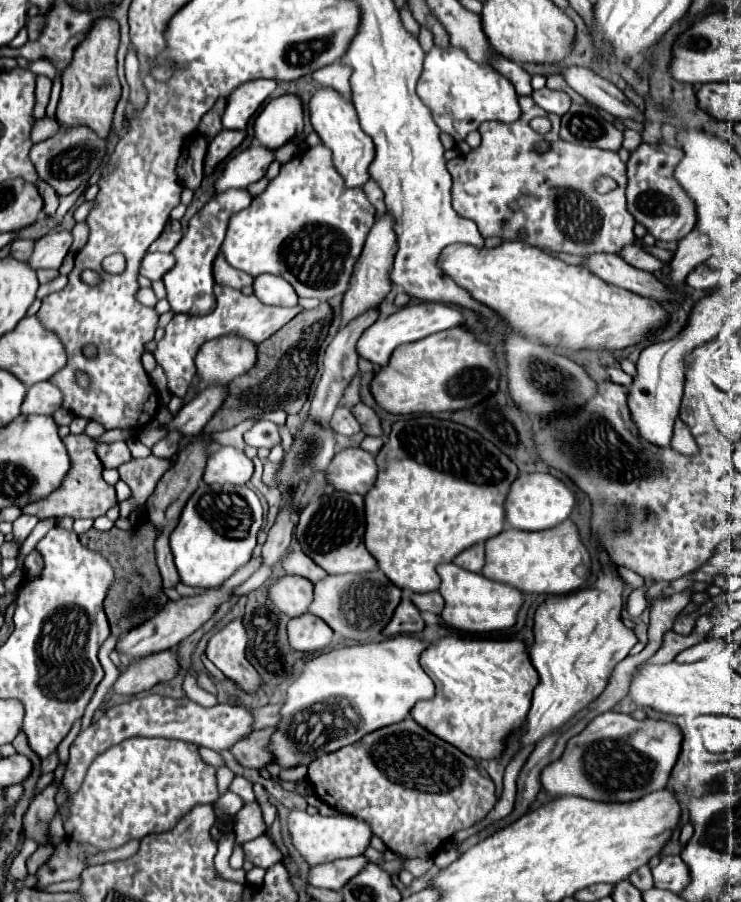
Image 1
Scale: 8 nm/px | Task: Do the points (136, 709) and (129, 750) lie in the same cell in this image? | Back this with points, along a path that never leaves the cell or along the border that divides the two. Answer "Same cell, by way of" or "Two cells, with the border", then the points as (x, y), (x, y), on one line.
Two cells, with the border (84, 780), (88, 767), (90, 767), (92, 761), (98, 755), (107, 751), (110, 747), (123, 743), (126, 739), (161, 737), (186, 741)

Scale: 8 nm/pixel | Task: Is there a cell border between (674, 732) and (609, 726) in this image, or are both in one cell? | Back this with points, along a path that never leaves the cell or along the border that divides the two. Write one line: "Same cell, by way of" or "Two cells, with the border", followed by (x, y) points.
Same cell, by way of (631, 726)

